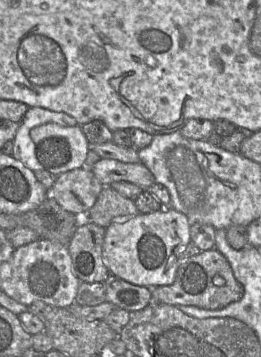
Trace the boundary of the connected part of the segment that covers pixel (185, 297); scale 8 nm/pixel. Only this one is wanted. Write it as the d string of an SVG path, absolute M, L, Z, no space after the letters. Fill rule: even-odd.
M215 248L201 251L181 263L171 285L148 288L152 290L153 302L174 306L196 306L206 310L222 309L239 301L244 294L244 287L235 279L229 262Z

